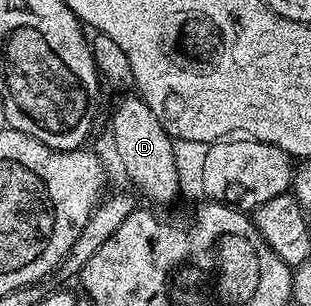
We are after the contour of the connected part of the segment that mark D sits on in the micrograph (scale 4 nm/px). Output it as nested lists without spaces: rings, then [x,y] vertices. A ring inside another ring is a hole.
[[[140,96],[132,97],[123,99],[113,114],[113,146],[117,149],[117,158],[121,161],[126,176],[133,181],[132,189],[138,195],[141,193],[149,202],[173,202],[181,190],[181,178],[177,175],[177,158],[173,155],[174,139],[170,138],[161,119],[155,116],[155,112],[151,112],[151,108],[147,108],[143,99]]]

